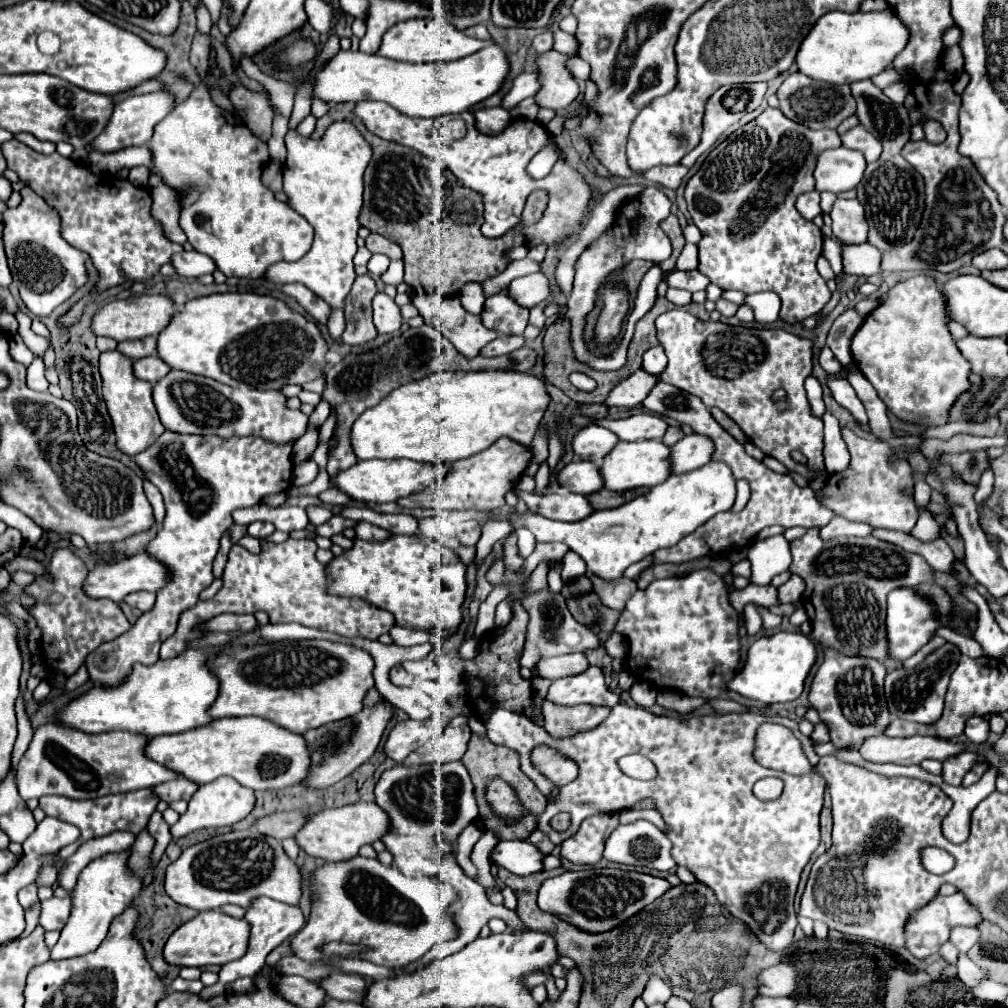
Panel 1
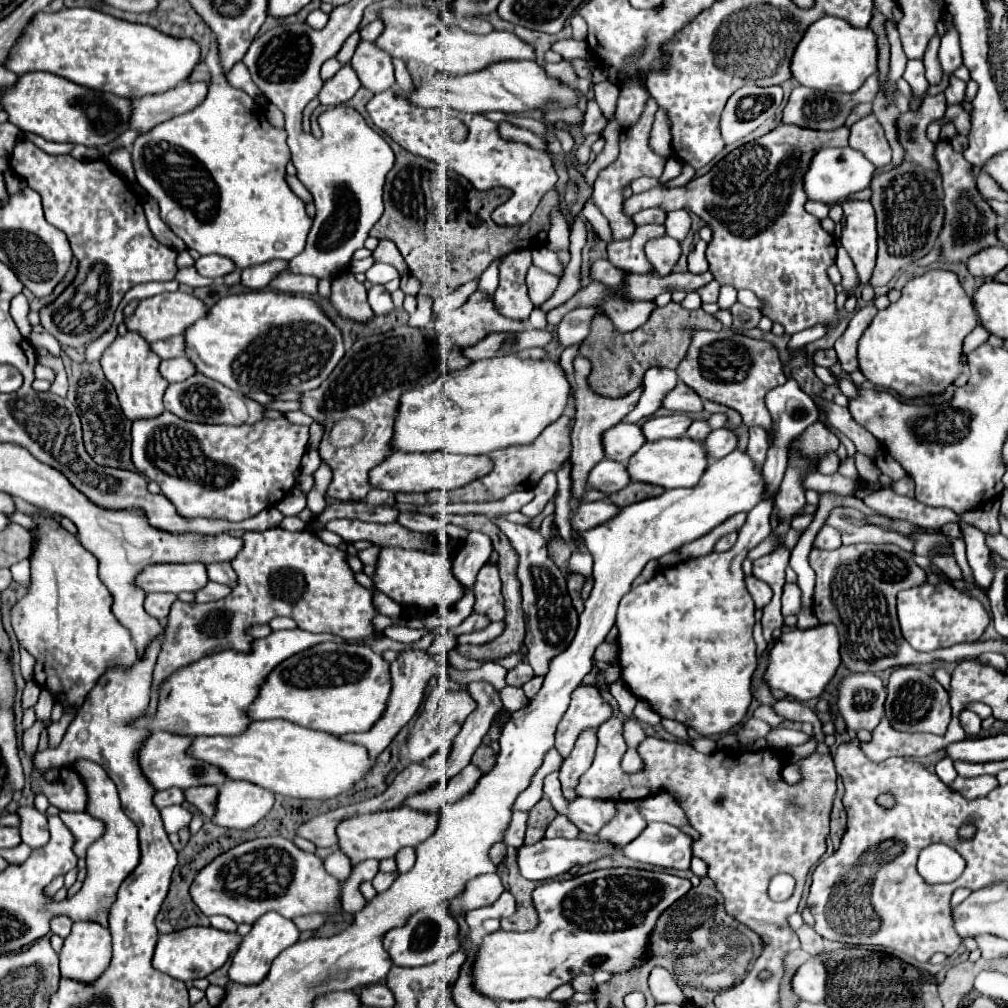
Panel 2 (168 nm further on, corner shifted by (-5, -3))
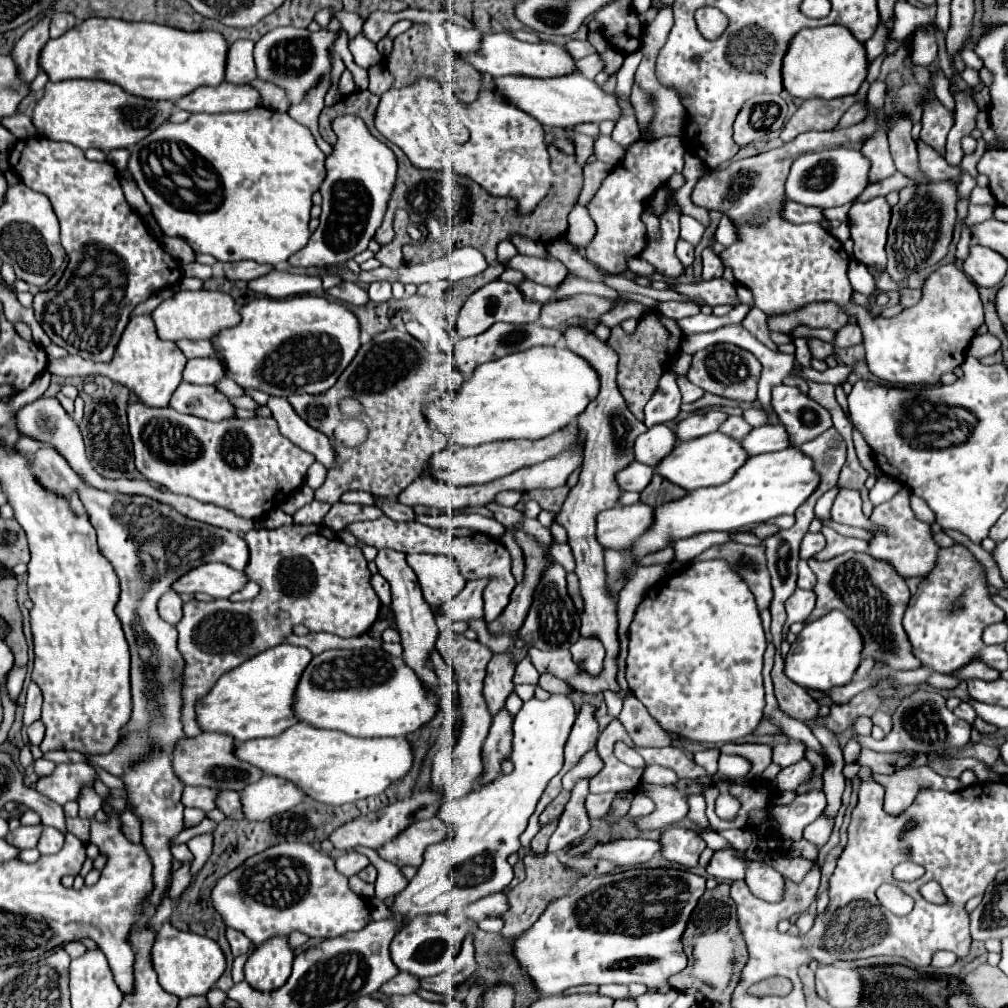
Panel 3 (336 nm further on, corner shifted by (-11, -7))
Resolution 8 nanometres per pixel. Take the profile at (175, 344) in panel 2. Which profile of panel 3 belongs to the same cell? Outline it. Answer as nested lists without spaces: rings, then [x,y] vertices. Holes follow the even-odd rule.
[[[179,340],[177,346],[179,346],[179,350],[183,350],[183,354],[187,358],[201,358],[195,354],[215,354],[211,342],[207,342],[207,340]]]

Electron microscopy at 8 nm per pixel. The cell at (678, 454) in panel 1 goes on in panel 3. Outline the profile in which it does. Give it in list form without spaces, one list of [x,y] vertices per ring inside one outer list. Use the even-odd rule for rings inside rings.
[[[781,424],[753,428],[741,440],[741,446],[743,446],[743,450],[747,450],[749,456],[763,454],[763,452],[775,452],[775,450],[785,450],[789,446],[787,444],[787,432]]]

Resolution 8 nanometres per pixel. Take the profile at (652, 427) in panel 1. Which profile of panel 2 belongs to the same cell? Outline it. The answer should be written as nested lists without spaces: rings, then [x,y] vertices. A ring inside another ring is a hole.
[[[673,414],[663,418],[649,418],[641,428],[649,442],[661,440],[661,438],[681,438],[685,436],[687,428],[691,426],[691,418],[687,414]]]

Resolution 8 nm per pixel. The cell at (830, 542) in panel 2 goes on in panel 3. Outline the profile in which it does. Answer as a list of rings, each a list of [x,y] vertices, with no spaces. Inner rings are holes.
[[[807,532],[805,534],[805,538],[803,538],[803,542],[801,542],[801,558],[813,558],[819,550],[823,550],[823,546],[825,546],[827,542],[825,542],[825,538],[823,538],[823,534],[821,532]]]

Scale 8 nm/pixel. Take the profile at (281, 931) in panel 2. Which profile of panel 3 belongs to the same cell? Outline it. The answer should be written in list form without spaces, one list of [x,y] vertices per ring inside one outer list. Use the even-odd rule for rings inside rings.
[[[289,936],[269,938],[245,962],[245,980],[257,990],[275,990],[289,978],[293,958]]]

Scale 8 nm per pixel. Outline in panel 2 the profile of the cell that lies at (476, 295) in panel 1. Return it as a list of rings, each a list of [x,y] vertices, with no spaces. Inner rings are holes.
[[[497,258],[493,260],[493,264],[487,268],[487,272],[481,276],[481,282],[479,282],[479,290],[485,290],[487,294],[493,294],[499,286],[499,264],[501,264],[503,258]]]

